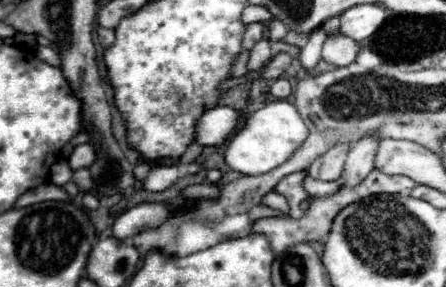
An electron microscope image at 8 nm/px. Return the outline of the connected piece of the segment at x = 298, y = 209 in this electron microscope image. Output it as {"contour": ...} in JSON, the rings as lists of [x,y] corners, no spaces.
{"contour":[[[299,171],[299,173],[287,175],[287,177],[283,177],[283,179],[275,185],[275,189],[273,189],[275,193],[286,197],[289,205],[289,215],[292,218],[303,216],[301,204],[309,198],[309,193],[307,193],[307,191],[303,189],[303,185],[301,185],[301,181],[303,181],[305,175],[307,175],[307,171]]]}

